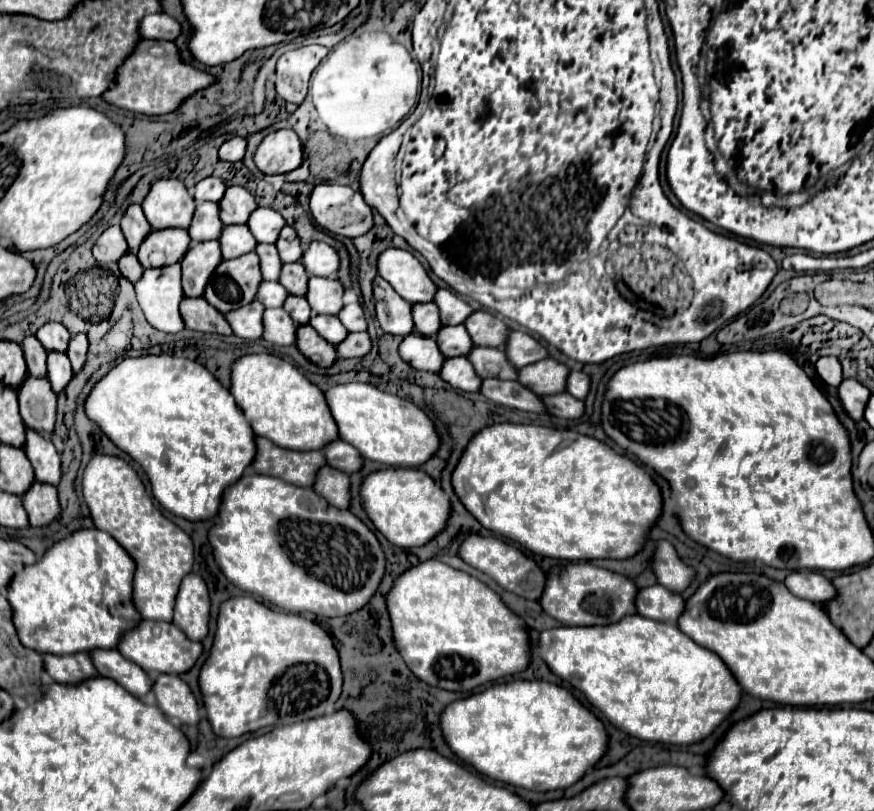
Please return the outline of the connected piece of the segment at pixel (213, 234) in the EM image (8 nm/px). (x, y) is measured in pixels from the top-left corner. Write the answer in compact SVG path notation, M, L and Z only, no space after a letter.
M197 203L197 211L193 223L189 227L189 235L195 243L219 239L223 231L223 223L219 219L219 205L217 203Z

